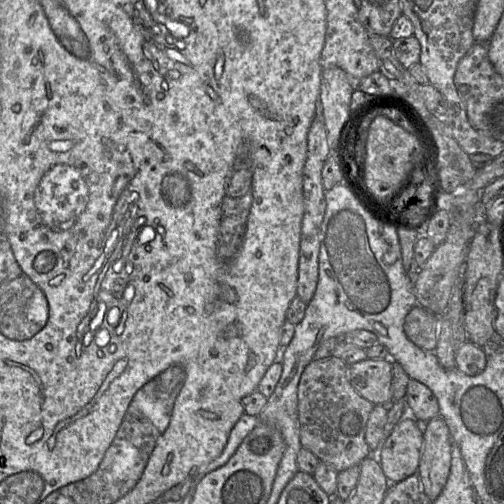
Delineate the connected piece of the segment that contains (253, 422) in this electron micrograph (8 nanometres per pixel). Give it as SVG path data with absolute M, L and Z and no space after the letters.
M244 413L230 432L227 444L219 457L210 462L205 468L202 468L195 477L195 484L209 472L225 465L235 453L244 438L258 425L258 416L252 416Z

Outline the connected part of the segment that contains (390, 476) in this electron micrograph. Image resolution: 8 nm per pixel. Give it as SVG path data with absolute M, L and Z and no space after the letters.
M414 415L404 416L393 428L380 449L370 450L368 457L373 457L381 465L384 475L390 483L400 482L417 473L423 446L422 429L426 422L418 421Z

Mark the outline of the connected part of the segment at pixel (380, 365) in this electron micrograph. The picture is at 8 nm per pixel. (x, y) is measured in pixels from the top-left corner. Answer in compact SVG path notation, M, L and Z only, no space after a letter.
M365 359L348 366L348 379L356 392L373 405L392 402L392 361Z

